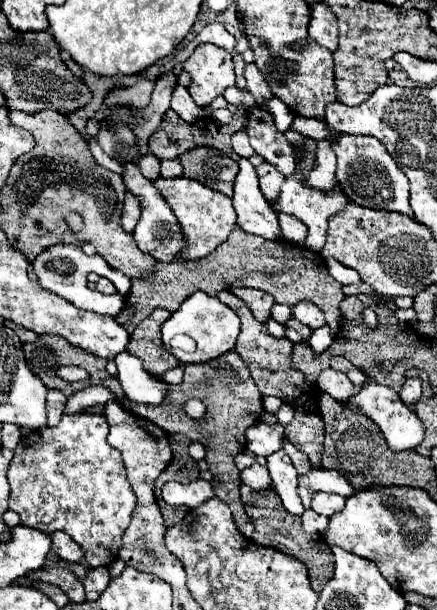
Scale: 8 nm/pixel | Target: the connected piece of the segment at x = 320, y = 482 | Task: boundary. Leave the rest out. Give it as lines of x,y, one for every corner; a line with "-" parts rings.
330,469
308,471
306,475
300,475
300,479
298,479
298,495
300,495
306,509
310,507
310,497
316,491
338,493
338,495
348,499
352,493
356,493
356,487
348,481
348,477
344,477
342,473
330,471

